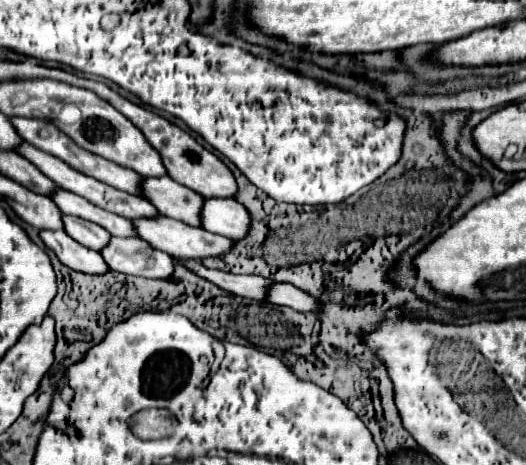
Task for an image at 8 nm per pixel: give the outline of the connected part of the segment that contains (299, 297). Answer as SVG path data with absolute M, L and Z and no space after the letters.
M272 282L272 286L268 286L268 300L266 302L278 304L278 306L290 306L300 312L320 308L320 304L310 294L294 288L292 284L282 284L282 282Z

